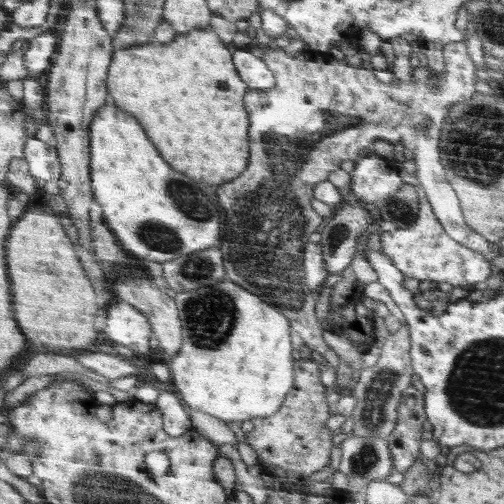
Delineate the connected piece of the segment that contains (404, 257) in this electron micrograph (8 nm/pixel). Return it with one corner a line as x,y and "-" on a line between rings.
426,198
419,204
418,216
410,226
393,232
384,231
379,235
381,251
393,260
404,277
416,278
419,281
448,282
452,286
468,286
485,282
486,276
490,276
491,262
486,262
480,252
450,237
442,228

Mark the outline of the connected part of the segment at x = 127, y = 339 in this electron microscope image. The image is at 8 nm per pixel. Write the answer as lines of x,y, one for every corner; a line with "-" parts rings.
120,300
110,306
104,338
146,355
151,349
152,336
155,332
148,314

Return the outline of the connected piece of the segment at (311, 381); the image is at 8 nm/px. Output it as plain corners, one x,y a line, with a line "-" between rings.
300,359
294,376
294,391
286,396
281,410
267,418
250,420
254,425
252,432
241,437
255,450
263,472
274,478
284,478
291,484
330,464
331,440
336,435
336,432
326,429
332,407
328,406
329,389
320,382
318,365
312,359

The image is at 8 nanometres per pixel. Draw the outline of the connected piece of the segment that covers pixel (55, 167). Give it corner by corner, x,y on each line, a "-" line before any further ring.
36,136
30,137
25,157
31,166
33,175
39,180
50,182
50,180
59,181
62,178
63,164
57,146
52,146

